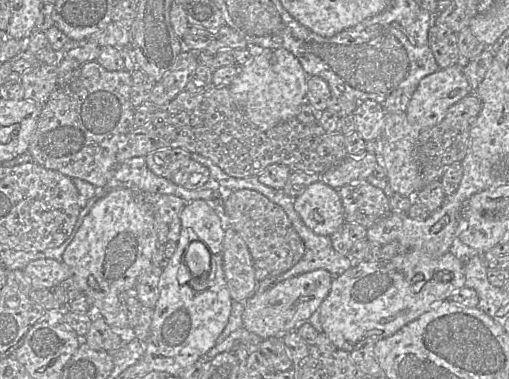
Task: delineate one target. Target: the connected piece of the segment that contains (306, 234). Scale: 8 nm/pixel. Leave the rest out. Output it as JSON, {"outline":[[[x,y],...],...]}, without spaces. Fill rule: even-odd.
{"outline":[[[294,203],[291,210],[287,206],[283,210],[303,240],[305,252],[302,259],[288,271],[268,279],[276,279],[276,283],[279,283],[317,269],[324,269],[335,277],[352,267],[349,260],[334,249],[329,236],[317,235],[304,224],[294,209]]]}

